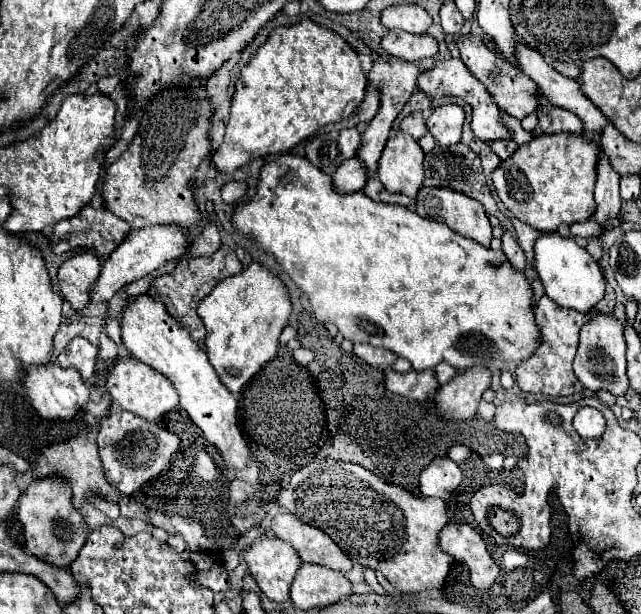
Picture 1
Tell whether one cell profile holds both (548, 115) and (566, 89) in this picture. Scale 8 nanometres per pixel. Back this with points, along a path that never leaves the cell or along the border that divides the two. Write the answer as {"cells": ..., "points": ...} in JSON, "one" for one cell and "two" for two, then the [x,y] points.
{"cells":"two","points":[[545,103],[574,112],[581,118],[585,132]]}

